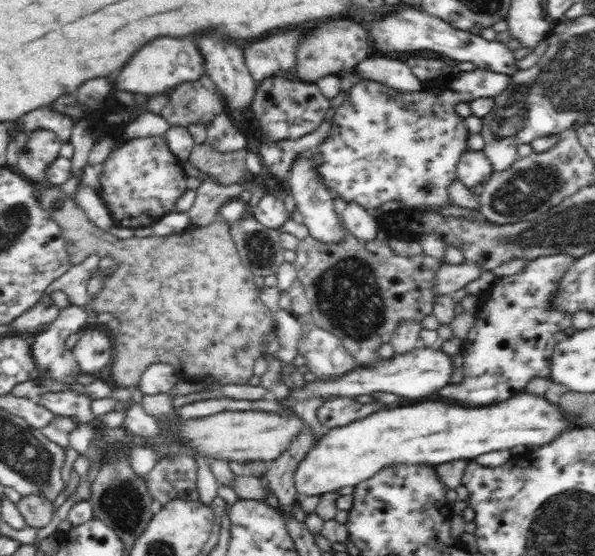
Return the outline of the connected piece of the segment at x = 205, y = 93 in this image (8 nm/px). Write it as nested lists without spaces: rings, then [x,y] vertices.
[[[206,74],[194,81],[182,82],[168,92],[169,103],[160,114],[171,126],[188,127],[190,123],[207,126],[216,115],[226,112],[222,94]]]

